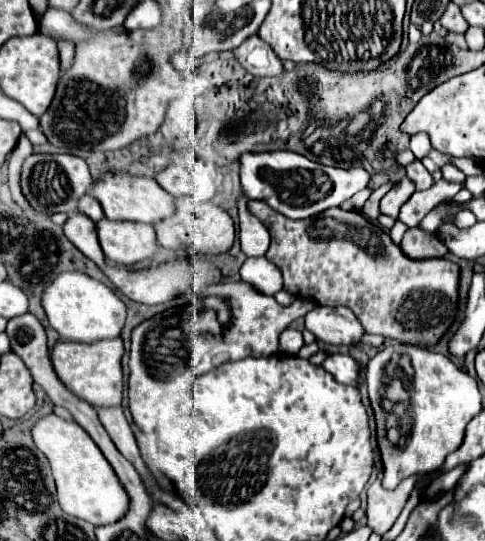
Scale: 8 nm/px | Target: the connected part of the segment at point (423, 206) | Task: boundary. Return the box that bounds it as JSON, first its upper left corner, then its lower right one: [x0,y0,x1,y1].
[398,179,463,227]

